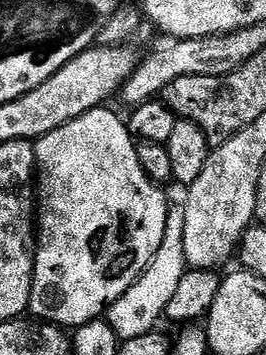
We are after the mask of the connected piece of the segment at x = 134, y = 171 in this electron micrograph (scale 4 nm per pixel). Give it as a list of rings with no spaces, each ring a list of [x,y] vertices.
[[[111,108],[90,110],[77,120],[49,132],[44,138],[40,138],[34,143],[37,167],[37,249],[29,310],[36,319],[60,328],[83,326],[95,318],[103,318],[109,307],[143,275],[143,270],[161,248],[165,236],[165,220],[169,201],[167,202],[166,196],[163,195],[164,191],[151,182],[149,176],[145,176],[145,172],[141,172],[141,164],[137,164],[137,152],[135,151],[137,142],[131,131],[127,129],[126,121],[122,117],[119,119],[113,111],[107,109]]]

